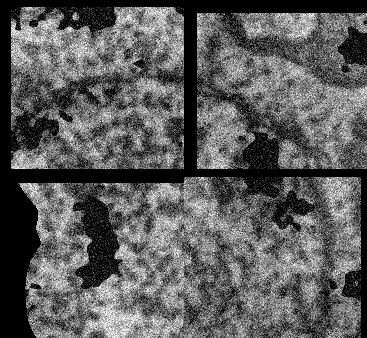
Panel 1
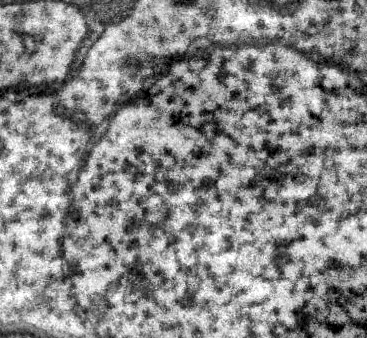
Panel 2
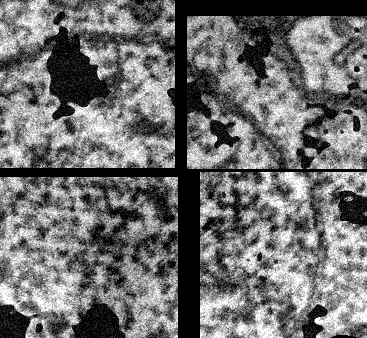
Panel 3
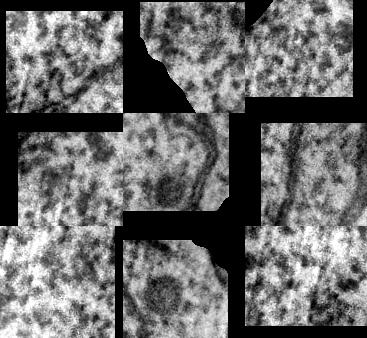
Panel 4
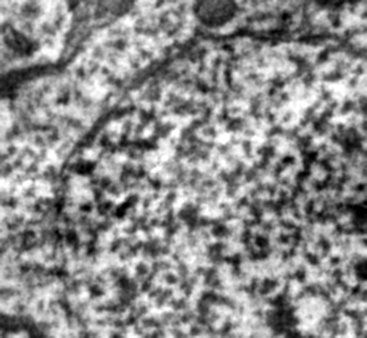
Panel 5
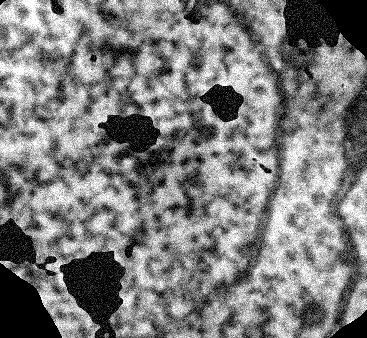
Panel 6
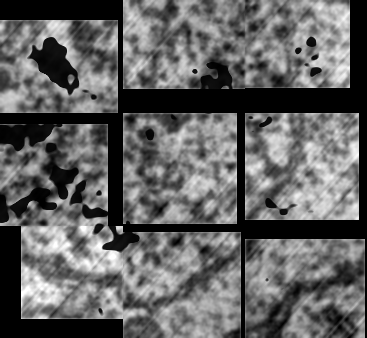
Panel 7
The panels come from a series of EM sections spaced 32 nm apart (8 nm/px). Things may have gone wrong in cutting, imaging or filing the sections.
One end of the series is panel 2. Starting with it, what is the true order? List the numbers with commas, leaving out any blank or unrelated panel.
2, 1, 3, 4, 6, 7, 5

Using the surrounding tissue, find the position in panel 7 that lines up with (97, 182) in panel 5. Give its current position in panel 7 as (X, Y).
(260, 154)

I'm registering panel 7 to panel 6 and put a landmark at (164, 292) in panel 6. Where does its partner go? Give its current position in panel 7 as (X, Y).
(256, 60)

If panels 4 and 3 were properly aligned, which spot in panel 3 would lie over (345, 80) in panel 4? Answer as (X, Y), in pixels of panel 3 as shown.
(79, 194)

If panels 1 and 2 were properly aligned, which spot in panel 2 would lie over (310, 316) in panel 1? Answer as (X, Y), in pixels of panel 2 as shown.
(357, 85)

